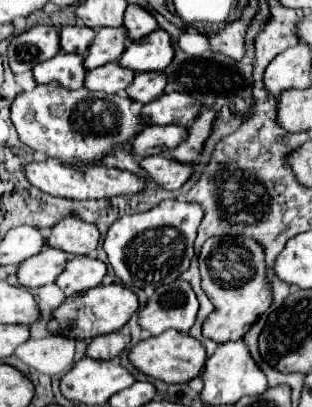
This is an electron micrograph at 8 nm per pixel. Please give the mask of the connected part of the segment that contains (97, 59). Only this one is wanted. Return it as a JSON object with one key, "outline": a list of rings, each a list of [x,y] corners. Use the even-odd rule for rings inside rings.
{"outline":[[[98,28],[96,38],[84,58],[86,70],[94,70],[112,60],[118,60],[126,50],[126,28]]]}

